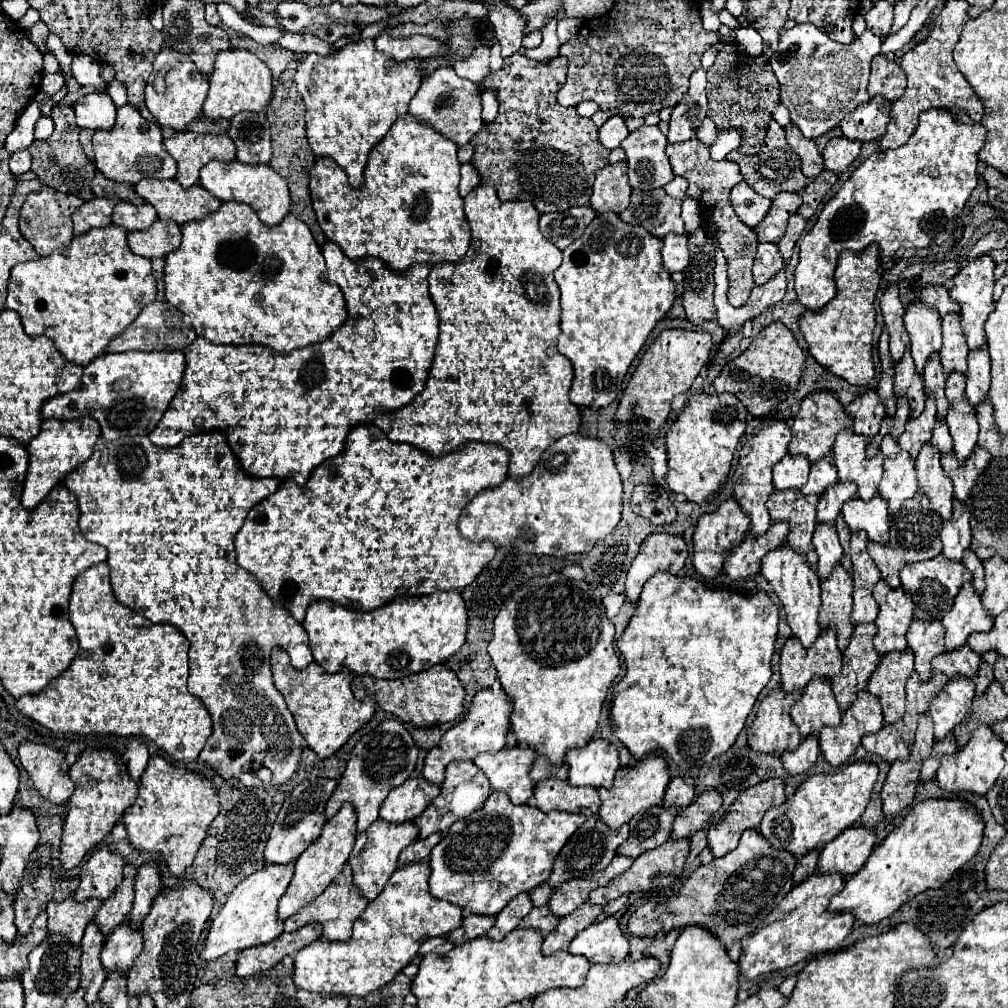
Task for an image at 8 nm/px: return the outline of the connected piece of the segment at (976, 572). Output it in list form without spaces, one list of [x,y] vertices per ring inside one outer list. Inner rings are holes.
[[[968,548],[968,550],[964,552],[964,556],[962,556],[962,564],[972,572],[972,576],[974,576],[972,584],[974,584],[974,588],[976,588],[976,592],[982,594],[982,592],[984,592],[984,570],[982,570],[982,562],[978,560],[978,556],[976,556],[970,548]]]

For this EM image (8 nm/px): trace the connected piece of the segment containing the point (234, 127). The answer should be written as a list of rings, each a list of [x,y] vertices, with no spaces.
[[[240,112],[230,120],[230,138],[236,144],[236,158],[244,164],[266,164],[272,156],[270,122],[262,112]]]

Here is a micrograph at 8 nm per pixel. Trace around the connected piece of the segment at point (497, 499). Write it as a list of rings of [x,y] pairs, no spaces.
[[[568,434],[546,448],[536,468],[528,476],[520,480],[508,476],[502,484],[486,488],[480,494],[476,494],[462,510],[458,528],[462,536],[468,540],[478,542],[490,540],[496,546],[512,546],[528,554],[538,556],[548,554],[564,558],[566,554],[580,554],[592,550],[592,546],[600,538],[604,538],[616,528],[616,524],[620,522],[620,512],[622,512],[622,480],[614,466],[610,446],[598,438]]]

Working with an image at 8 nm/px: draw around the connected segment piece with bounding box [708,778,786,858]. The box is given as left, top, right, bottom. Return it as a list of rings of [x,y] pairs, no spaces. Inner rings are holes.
[[[776,778],[776,780],[768,780],[768,782],[760,782],[748,790],[744,790],[736,802],[732,802],[730,806],[730,812],[716,824],[716,826],[710,826],[708,830],[708,846],[712,850],[712,854],[718,858],[718,856],[724,856],[728,852],[732,852],[736,846],[738,846],[738,840],[740,840],[740,834],[748,828],[758,828],[760,826],[760,820],[764,816],[764,812],[770,808],[770,806],[780,806],[784,804],[786,800],[786,794],[784,794],[784,780]]]

